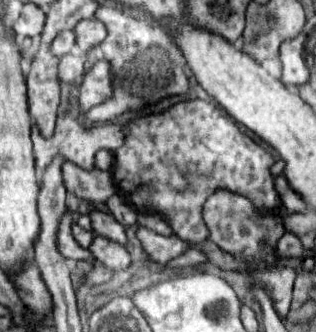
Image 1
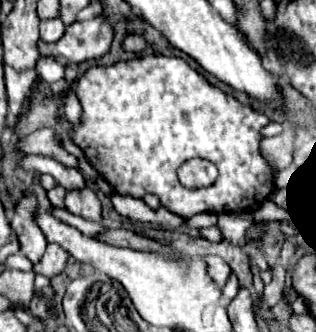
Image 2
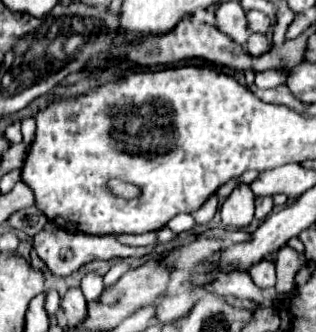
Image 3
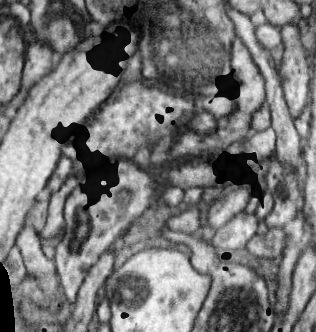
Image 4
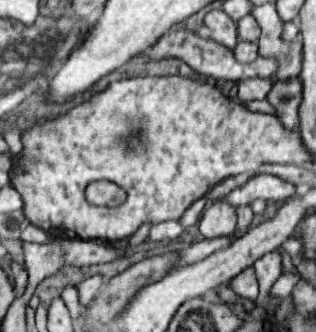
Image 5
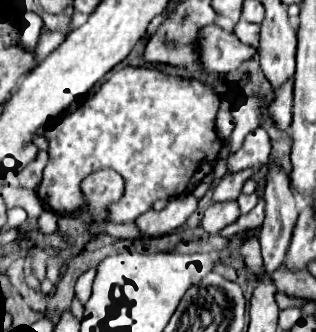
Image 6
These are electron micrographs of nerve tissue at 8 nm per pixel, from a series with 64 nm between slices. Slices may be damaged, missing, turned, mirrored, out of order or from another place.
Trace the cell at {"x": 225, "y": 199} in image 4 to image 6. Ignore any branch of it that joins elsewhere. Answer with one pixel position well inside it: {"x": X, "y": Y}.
{"x": 229, "y": 189}

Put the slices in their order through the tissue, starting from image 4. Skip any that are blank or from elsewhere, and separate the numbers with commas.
4, 1, 6, 2, 5, 3

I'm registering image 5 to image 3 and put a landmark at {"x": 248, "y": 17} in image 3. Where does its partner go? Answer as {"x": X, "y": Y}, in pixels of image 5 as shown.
{"x": 234, "y": 24}

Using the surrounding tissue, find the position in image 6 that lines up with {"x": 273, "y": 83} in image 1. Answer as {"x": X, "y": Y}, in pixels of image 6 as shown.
{"x": 49, "y": 60}

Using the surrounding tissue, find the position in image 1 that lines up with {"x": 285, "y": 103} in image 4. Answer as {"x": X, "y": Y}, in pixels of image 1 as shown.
{"x": 54, "y": 136}

